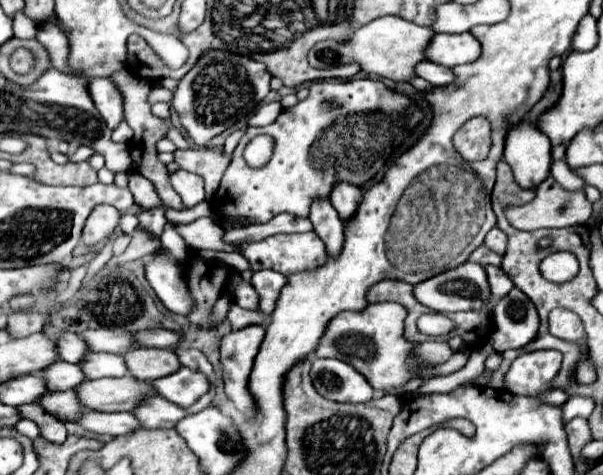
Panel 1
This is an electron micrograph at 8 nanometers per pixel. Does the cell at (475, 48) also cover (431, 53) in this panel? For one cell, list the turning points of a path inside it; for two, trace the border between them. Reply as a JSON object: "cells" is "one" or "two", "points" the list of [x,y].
{"cells":"one","points":[[453,53]]}

